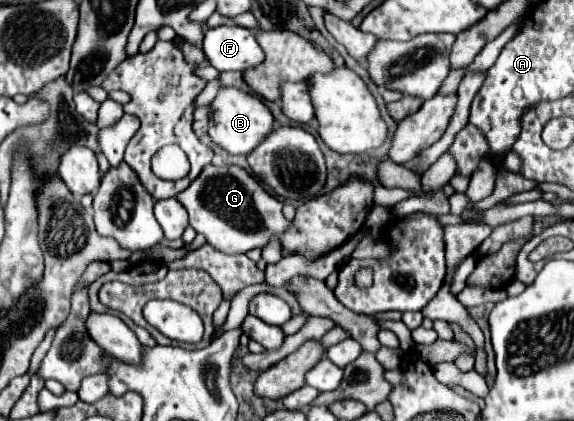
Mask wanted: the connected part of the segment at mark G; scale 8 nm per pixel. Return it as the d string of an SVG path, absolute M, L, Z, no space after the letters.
M208 164L200 172L200 176L186 190L182 190L176 198L188 210L190 226L198 234L202 234L206 238L206 242L210 242L214 248L218 248L226 254L240 254L240 252L248 252L252 248L264 248L272 238L276 238L278 244L280 244L282 256L292 256L292 252L282 246L282 236L284 236L286 228L290 228L290 224L292 224L282 214L282 202L276 200L274 196L270 196L244 168L240 168L240 166L222 166L222 168L218 168L218 166Z

